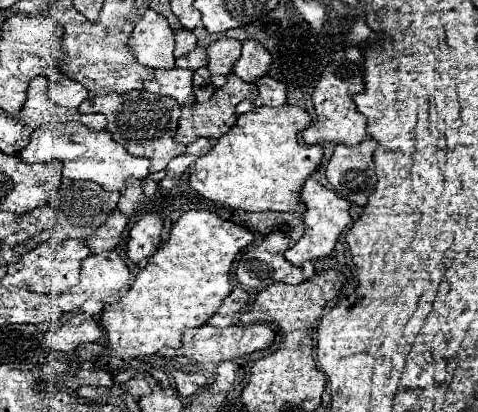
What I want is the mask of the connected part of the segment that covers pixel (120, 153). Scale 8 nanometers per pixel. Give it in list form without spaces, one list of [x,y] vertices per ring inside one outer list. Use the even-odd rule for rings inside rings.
[[[66,122],[66,124],[46,124],[46,132],[32,132],[32,146],[26,146],[20,154],[24,162],[48,162],[60,160],[66,168],[66,176],[70,180],[92,180],[100,184],[104,190],[122,190],[128,178],[142,180],[148,176],[150,160],[136,158],[128,154],[120,144],[112,140],[108,130],[92,130],[80,122]]]

